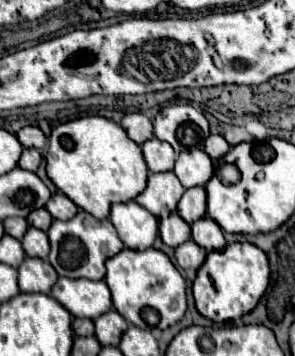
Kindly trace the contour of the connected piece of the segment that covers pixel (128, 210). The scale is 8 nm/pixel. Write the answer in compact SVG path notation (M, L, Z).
M134 200L114 204L110 212L110 222L114 224L124 246L130 250L150 248L158 234L158 220Z

